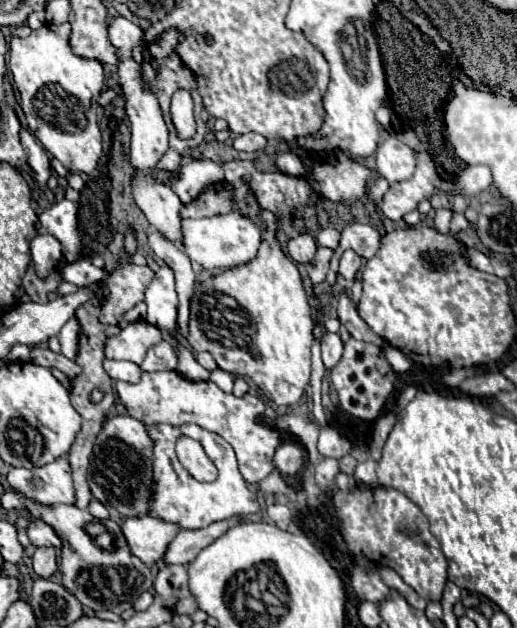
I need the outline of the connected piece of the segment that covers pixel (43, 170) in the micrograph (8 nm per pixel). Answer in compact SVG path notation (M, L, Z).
M21 129L21 145L27 153L27 161L35 173L35 179L41 189L47 187L47 179L51 177L51 165L49 165L49 155L43 149L43 145L33 137L29 129Z

